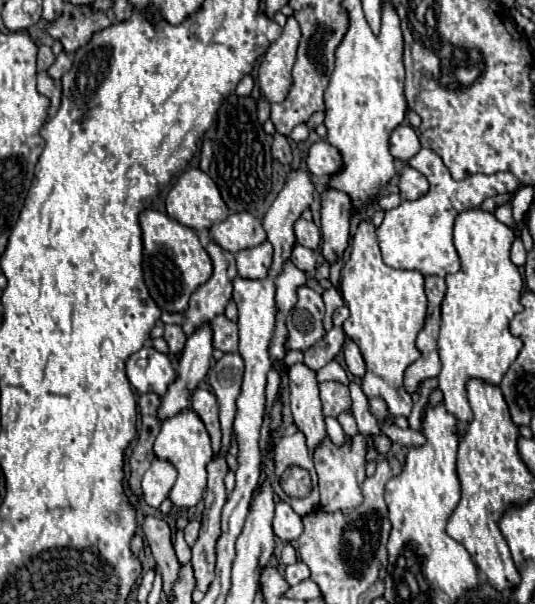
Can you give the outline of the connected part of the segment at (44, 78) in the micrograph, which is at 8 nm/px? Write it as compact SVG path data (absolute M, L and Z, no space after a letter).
M42 71L42 73L38 73L38 91L50 99L48 117L54 117L58 107L60 107L60 95L62 95L60 83L54 81L46 71Z

